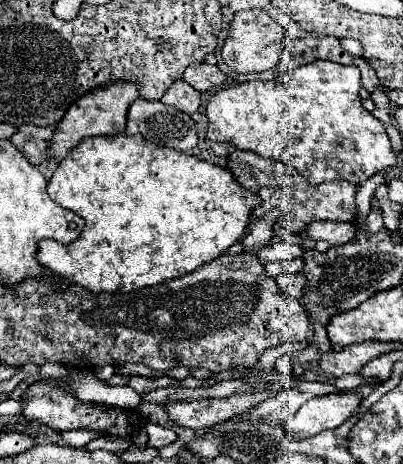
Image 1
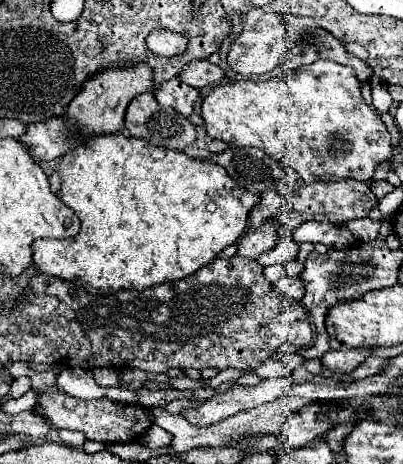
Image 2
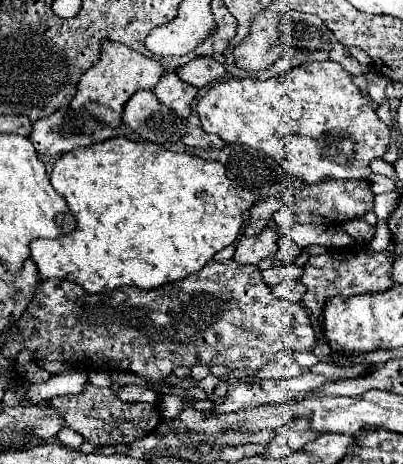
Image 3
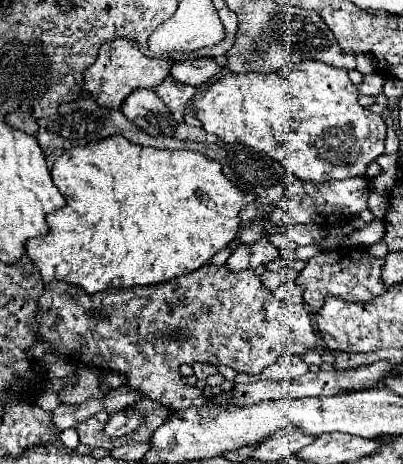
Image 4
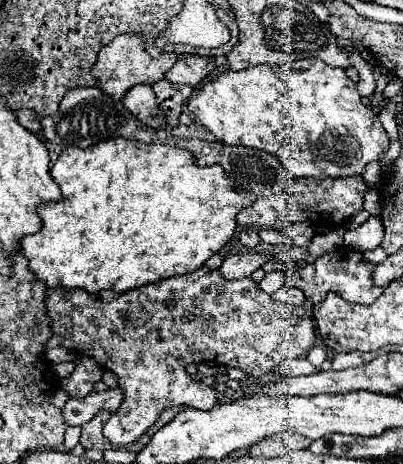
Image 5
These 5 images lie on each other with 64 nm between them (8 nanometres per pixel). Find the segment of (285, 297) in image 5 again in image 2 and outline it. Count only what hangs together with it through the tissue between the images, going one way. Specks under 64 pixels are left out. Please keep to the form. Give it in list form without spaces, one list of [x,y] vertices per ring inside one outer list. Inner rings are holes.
[[[282,276],[278,282],[276,282],[276,290],[286,294],[288,298],[300,302],[302,296],[304,296],[304,284],[300,280],[300,276],[294,276],[294,278],[288,278],[288,276]]]

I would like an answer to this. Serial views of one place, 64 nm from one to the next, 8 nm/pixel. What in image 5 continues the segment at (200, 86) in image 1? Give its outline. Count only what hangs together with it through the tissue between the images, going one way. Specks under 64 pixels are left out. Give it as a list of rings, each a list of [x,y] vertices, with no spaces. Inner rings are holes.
[[[182,54],[182,56],[178,56],[176,64],[166,72],[166,80],[174,82],[174,84],[198,86],[214,68],[216,68],[214,58]]]

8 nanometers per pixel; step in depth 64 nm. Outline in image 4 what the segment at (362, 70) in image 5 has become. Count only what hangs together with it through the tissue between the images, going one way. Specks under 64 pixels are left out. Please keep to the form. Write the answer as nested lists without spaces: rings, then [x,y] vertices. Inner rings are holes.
[[[364,74],[364,80],[358,86],[358,92],[360,96],[376,96],[382,92],[382,86],[384,86],[382,74]]]

